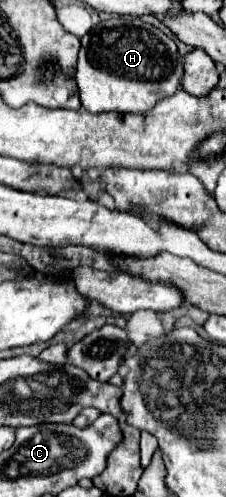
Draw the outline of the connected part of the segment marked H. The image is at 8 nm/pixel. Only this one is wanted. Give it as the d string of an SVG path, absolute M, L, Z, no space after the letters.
M113 16L105 22L95 24L83 38L77 62L77 88L83 98L83 108L91 114L101 112L145 112L155 106L155 102L173 96L181 88L183 62L177 54L177 44L171 36L157 28L155 22L143 16Z

